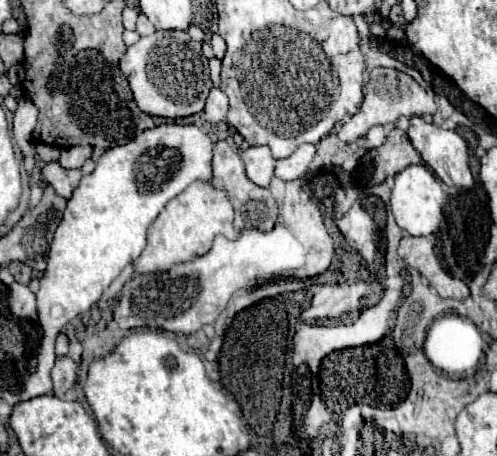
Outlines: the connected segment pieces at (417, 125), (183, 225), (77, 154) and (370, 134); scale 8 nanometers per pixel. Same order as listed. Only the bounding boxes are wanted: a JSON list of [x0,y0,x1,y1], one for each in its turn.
[[407,116,473,188],[133,182,235,274],[59,146,93,170],[357,122,396,150]]

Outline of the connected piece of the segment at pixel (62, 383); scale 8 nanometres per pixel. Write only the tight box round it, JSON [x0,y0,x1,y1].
[51,356,77,398]

